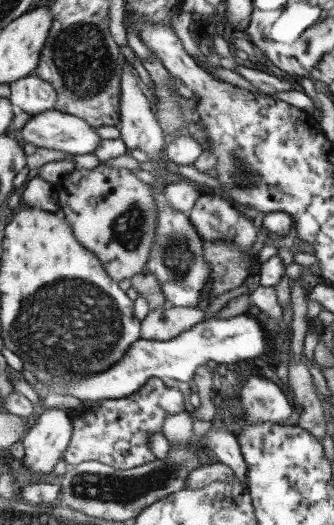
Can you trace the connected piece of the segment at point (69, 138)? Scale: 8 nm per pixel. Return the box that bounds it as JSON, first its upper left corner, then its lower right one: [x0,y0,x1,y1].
[20,109,103,156]

